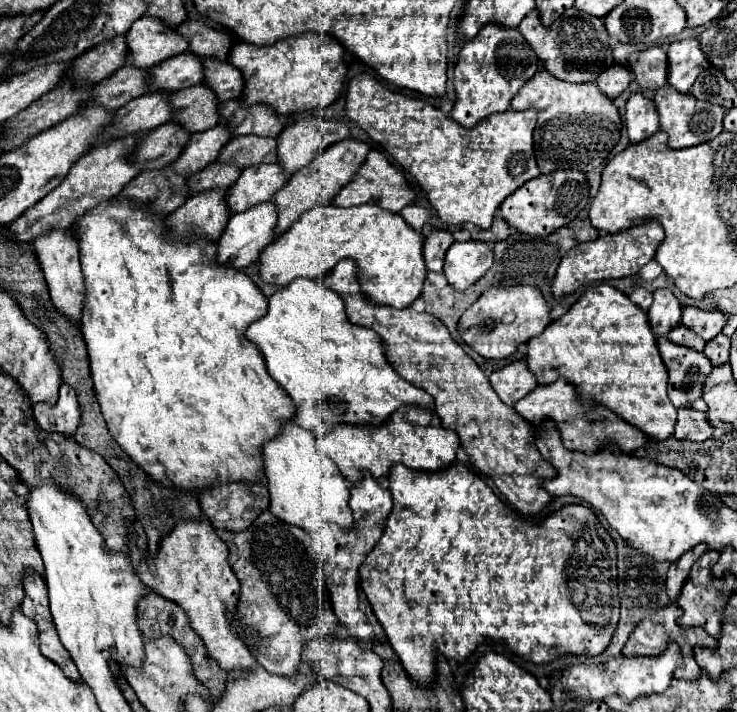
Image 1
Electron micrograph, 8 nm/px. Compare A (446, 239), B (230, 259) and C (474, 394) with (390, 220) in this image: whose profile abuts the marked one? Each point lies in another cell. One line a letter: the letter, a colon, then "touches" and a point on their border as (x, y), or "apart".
A: touches (422, 254)
B: touches (263, 248)
C: touches (360, 286)

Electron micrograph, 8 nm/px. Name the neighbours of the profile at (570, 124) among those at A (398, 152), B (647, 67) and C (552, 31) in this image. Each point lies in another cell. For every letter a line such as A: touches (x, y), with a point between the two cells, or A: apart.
A: touches (532, 133)
B: apart
C: touches (565, 80)

